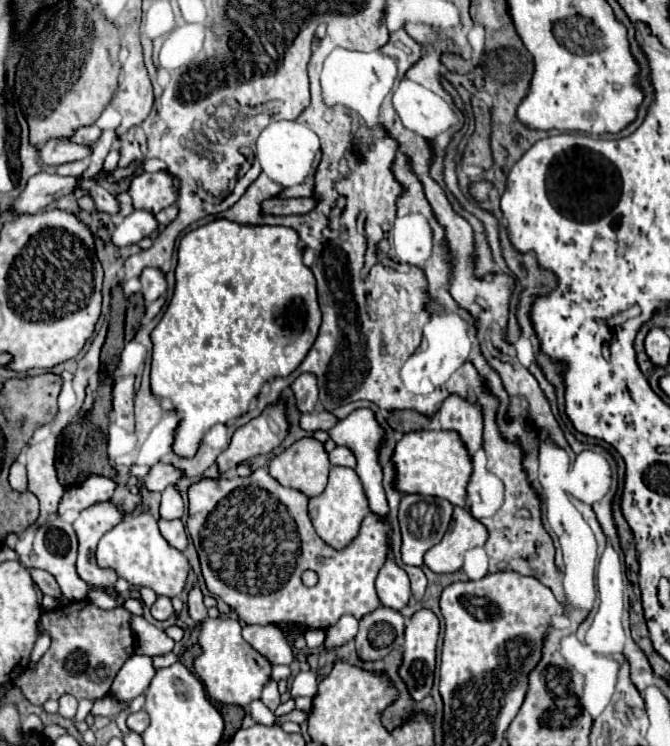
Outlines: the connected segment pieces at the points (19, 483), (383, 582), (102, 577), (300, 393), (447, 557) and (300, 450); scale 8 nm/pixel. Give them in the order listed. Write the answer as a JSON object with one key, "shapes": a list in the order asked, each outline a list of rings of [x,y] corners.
{"shapes":[[[[15,461],[15,463],[11,465],[9,483],[11,483],[11,487],[13,487],[15,491],[21,491],[21,493],[27,491],[27,475],[25,475],[25,467],[23,467],[19,461]]],[[[389,535],[389,541],[387,541],[387,547],[389,547],[387,563],[381,567],[381,571],[377,575],[377,595],[379,595],[379,601],[385,607],[403,609],[403,607],[407,607],[407,603],[411,599],[409,577],[395,563],[395,555],[393,555],[393,549],[391,549],[391,535]]],[[[103,501],[95,503],[79,513],[79,517],[73,521],[73,527],[79,537],[79,557],[77,557],[77,573],[83,581],[89,581],[93,585],[115,585],[117,575],[115,571],[107,571],[105,567],[99,567],[95,563],[95,547],[103,533],[113,529],[125,519],[125,511],[113,503]]],[[[303,373],[293,381],[293,393],[295,393],[295,401],[301,413],[309,413],[313,411],[313,407],[319,401],[319,389],[317,389],[317,379],[311,373]]],[[[455,507],[451,527],[447,529],[441,543],[425,553],[425,565],[435,573],[453,573],[463,565],[465,551],[483,547],[487,541],[487,527],[471,519],[463,507]]],[[[303,437],[271,459],[269,473],[281,485],[299,489],[307,497],[315,497],[327,485],[329,467],[325,443],[315,437]]]]}

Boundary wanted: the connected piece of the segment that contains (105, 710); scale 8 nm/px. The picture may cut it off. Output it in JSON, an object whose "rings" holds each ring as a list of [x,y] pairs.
{"rings":[[[109,695],[103,697],[103,699],[97,699],[95,705],[93,705],[93,711],[91,711],[93,717],[99,715],[99,717],[109,717],[109,719],[111,719],[111,717],[115,717],[119,711],[125,709],[125,705],[115,705],[115,707],[113,707],[113,703],[115,703],[115,701],[113,701]]]}

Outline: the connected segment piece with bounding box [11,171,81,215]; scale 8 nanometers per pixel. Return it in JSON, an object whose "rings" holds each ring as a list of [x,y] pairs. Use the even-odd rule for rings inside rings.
{"rings":[[[41,171],[29,179],[25,191],[15,201],[11,211],[17,211],[21,215],[41,213],[55,199],[73,193],[75,191],[75,179],[81,179],[81,177],[61,177],[57,173],[51,175],[51,173]]]}

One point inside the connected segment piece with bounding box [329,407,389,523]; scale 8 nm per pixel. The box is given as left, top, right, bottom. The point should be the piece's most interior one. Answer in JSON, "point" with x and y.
{"point":[360,431]}

